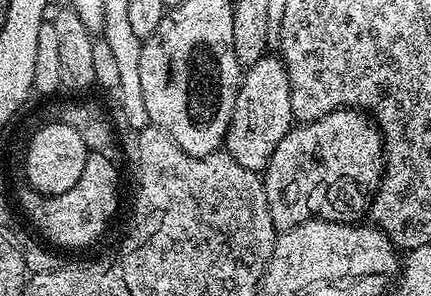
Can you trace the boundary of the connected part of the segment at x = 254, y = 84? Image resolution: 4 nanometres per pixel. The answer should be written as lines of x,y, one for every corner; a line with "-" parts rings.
265,53
252,67
243,72
238,97
234,101
234,113
230,117
223,150
238,165
260,173
268,166
278,141
292,130
294,120
290,109
290,77
284,62
276,53

